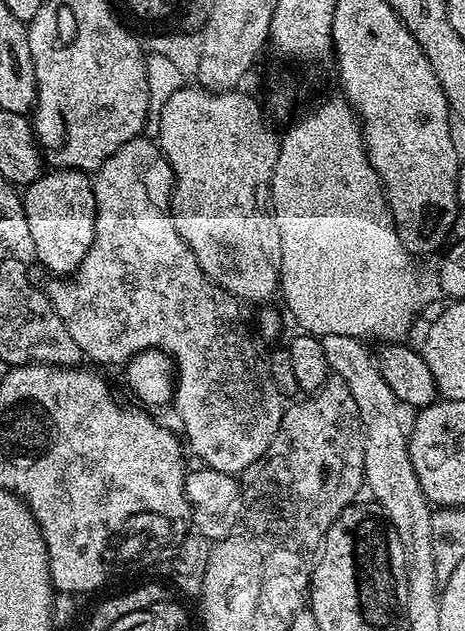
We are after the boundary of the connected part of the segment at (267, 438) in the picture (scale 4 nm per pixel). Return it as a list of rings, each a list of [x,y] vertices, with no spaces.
[[[139,135],[121,145],[97,169],[92,180],[98,212],[98,218],[94,224],[94,242],[88,255],[84,255],[84,259],[78,264],[78,268],[72,275],[54,275],[49,278],[50,282],[44,285],[46,297],[54,304],[56,315],[60,315],[60,319],[64,319],[64,327],[68,327],[68,335],[72,335],[72,339],[76,339],[76,347],[80,347],[83,358],[91,357],[92,360],[99,361],[102,365],[119,364],[118,366],[121,366],[131,357],[143,351],[161,351],[169,355],[176,370],[172,405],[173,408],[178,408],[178,417],[182,420],[183,430],[181,429],[181,432],[184,434],[184,441],[189,452],[191,449],[202,460],[199,462],[207,469],[215,469],[233,475],[241,475],[240,473],[245,469],[253,470],[265,458],[272,439],[278,434],[278,428],[282,422],[284,398],[282,392],[274,385],[274,380],[264,372],[263,366],[262,369],[258,366],[258,353],[254,350],[255,338],[252,333],[252,338],[250,338],[250,333],[246,330],[245,323],[242,322],[241,307],[243,308],[243,306],[240,304],[239,298],[234,297],[227,289],[222,289],[210,279],[209,275],[200,267],[196,255],[192,255],[188,243],[184,243],[184,239],[180,239],[180,231],[176,231],[174,217],[170,213],[170,195],[174,191],[174,172],[168,159],[151,138],[149,141],[146,135]]]

